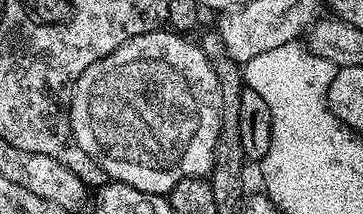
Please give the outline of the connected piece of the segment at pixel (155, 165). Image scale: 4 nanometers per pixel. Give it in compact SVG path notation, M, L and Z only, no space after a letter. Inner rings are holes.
M158 29L148 31L112 51L107 57L92 63L73 87L73 100L69 106L69 120L73 130L73 140L80 145L83 153L87 153L97 162L101 168L109 174L110 180L118 183L126 183L135 189L143 189L143 193L155 193L168 196L179 181L194 177L208 176L213 168L213 154L215 153L215 141L219 137L219 125L221 124L221 90L219 81L215 77L215 69L211 61L203 53L203 49L196 42L193 43L184 34L172 29Z

